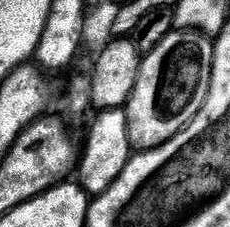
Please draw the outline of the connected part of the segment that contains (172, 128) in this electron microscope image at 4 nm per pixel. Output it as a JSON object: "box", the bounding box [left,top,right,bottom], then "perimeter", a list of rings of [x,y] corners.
{"box":[124,30,214,150],"perimeter":[[[173,30],[150,53],[142,56],[136,86],[124,105],[127,132],[135,149],[149,150],[167,144],[200,114],[210,89],[214,40],[200,32]]]}

